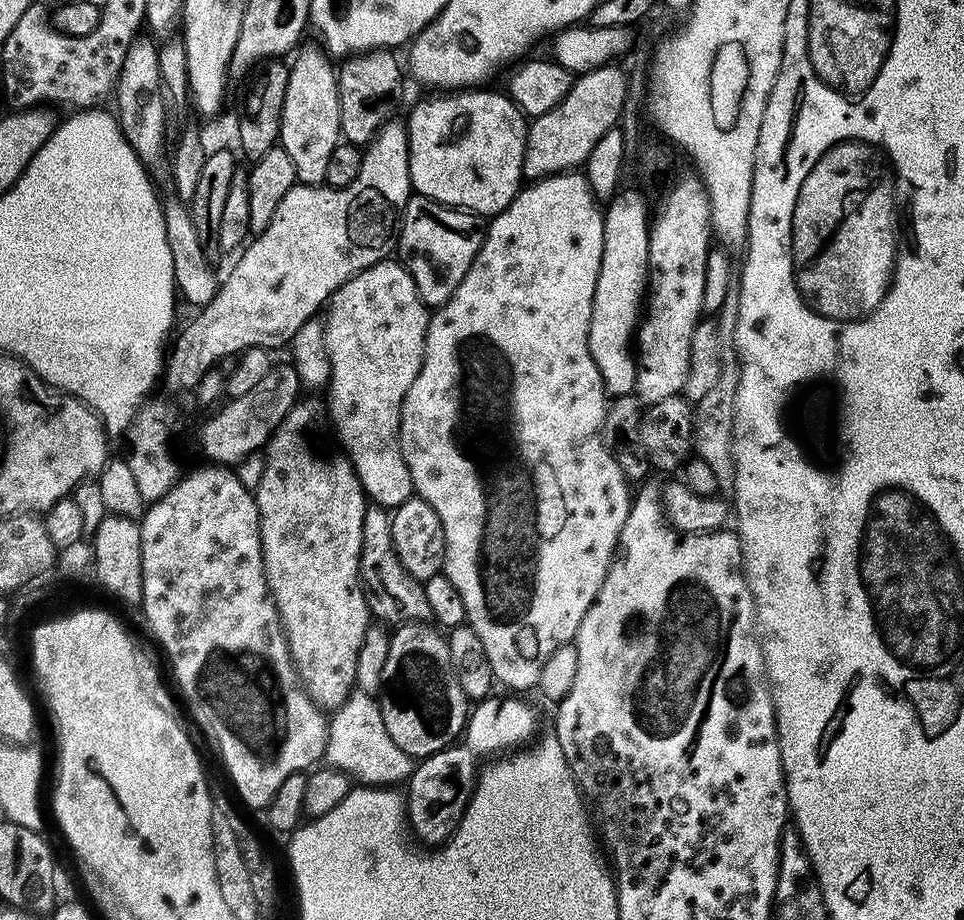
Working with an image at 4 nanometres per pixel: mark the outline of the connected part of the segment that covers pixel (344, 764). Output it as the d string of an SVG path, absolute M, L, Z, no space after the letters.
M353 690L328 720L323 759L327 767L344 772L364 786L400 786L412 774L414 759L394 744L382 722L380 701L375 695Z

